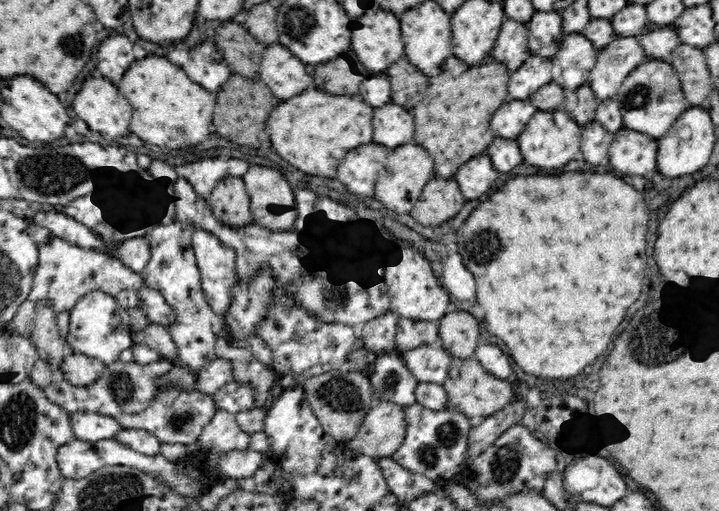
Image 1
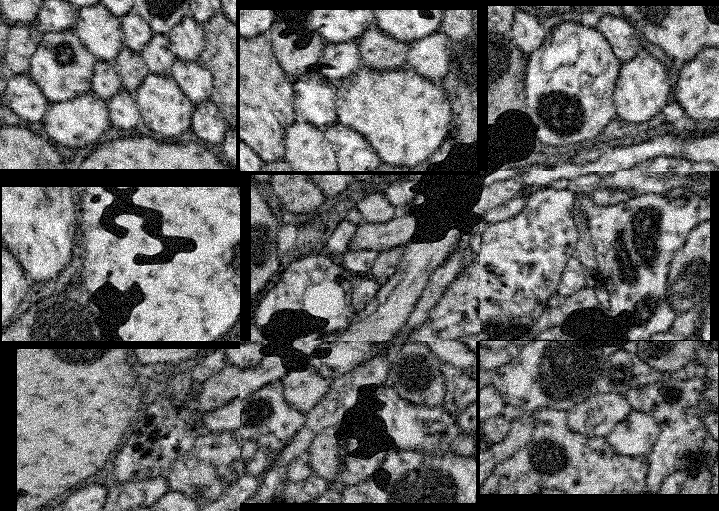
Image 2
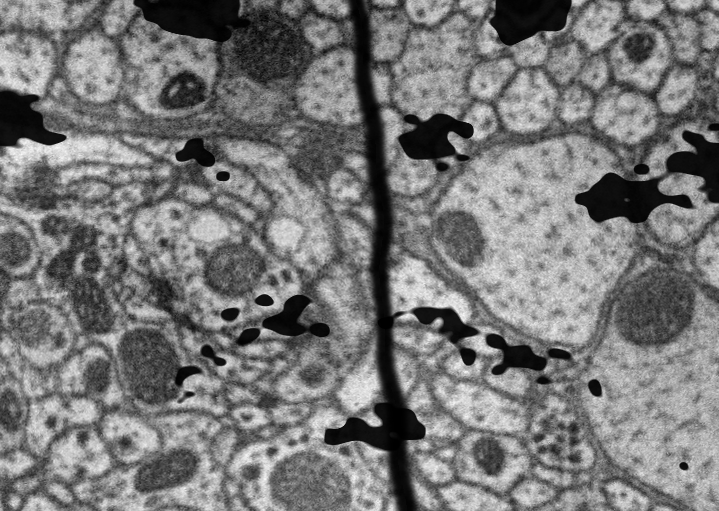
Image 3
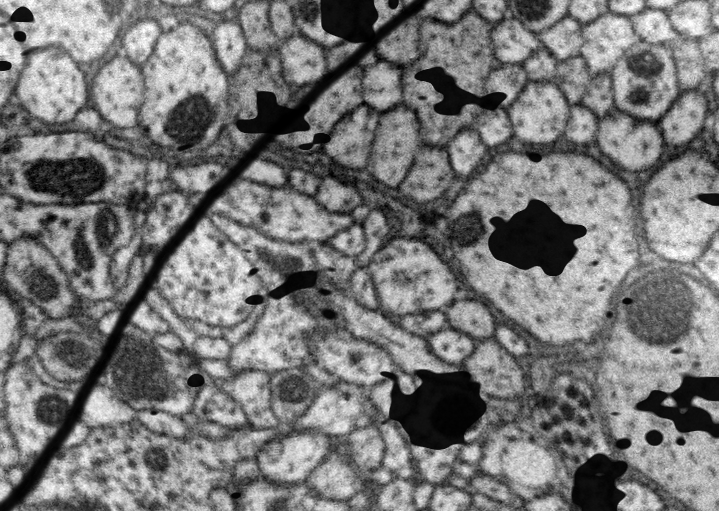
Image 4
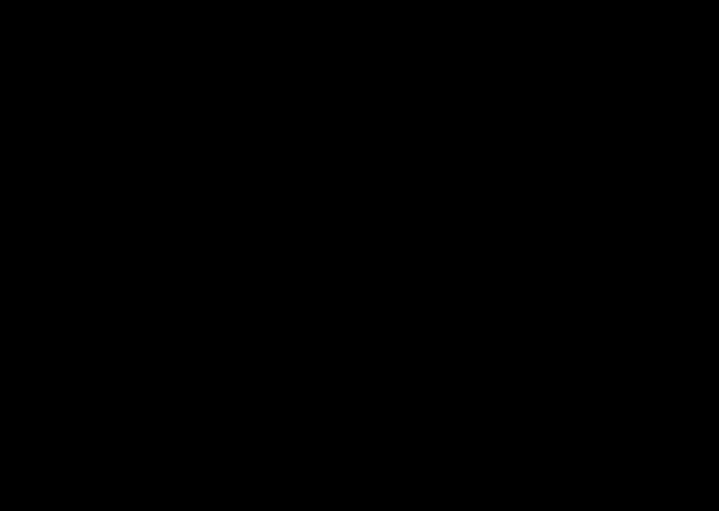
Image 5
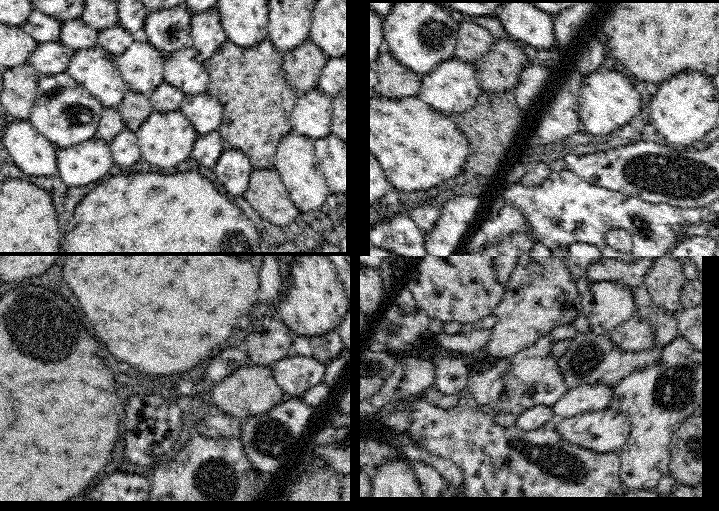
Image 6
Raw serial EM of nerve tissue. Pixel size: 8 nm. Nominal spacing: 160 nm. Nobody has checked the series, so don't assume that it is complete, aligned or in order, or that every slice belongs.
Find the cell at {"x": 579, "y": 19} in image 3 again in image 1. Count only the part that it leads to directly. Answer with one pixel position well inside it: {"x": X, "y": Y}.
{"x": 617, "y": 60}

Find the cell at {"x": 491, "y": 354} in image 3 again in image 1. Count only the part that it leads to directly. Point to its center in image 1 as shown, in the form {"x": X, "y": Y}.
{"x": 459, "y": 333}

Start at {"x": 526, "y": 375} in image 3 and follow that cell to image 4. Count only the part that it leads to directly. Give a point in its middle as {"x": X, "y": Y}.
{"x": 495, "y": 372}

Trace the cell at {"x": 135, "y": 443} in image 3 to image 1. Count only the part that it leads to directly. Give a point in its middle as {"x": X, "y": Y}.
{"x": 89, "y": 427}

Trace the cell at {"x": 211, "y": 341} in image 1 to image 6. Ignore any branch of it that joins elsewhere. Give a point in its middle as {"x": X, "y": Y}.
{"x": 542, "y": 297}

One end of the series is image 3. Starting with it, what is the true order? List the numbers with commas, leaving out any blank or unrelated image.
3, 2, 4, 6, 1

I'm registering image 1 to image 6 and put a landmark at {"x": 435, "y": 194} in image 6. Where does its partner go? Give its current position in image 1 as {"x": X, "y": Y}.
{"x": 295, "y": 168}

